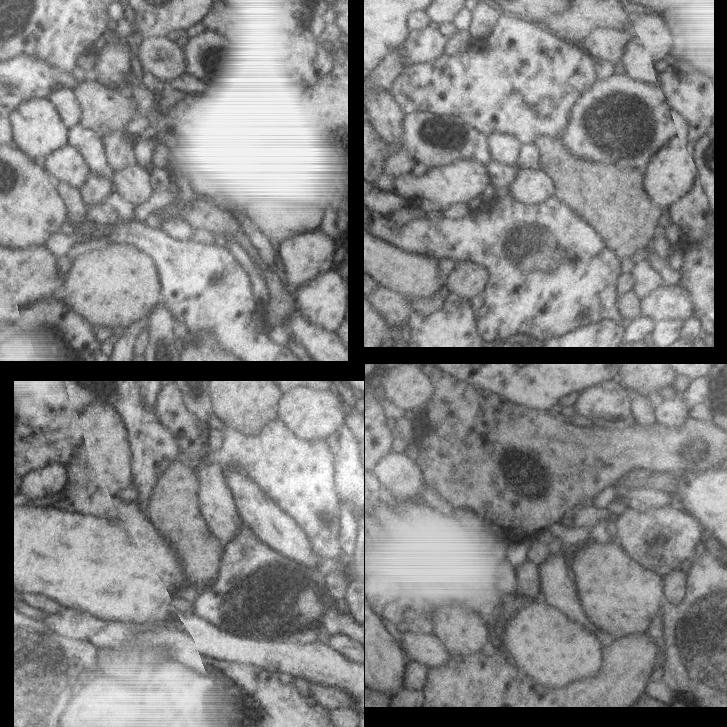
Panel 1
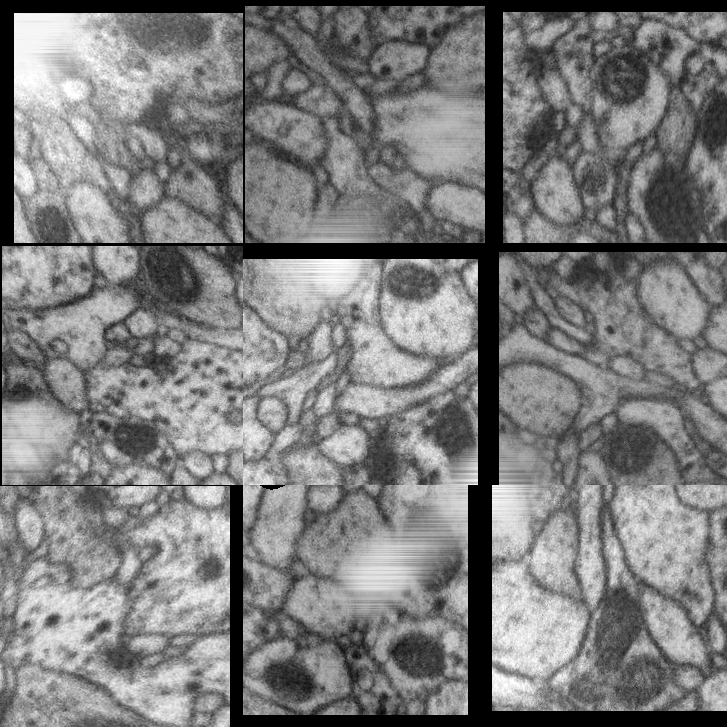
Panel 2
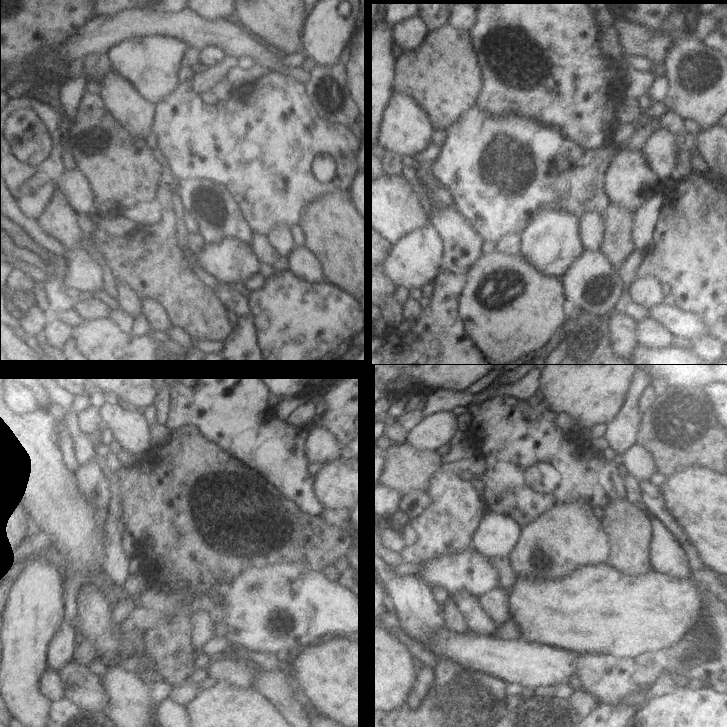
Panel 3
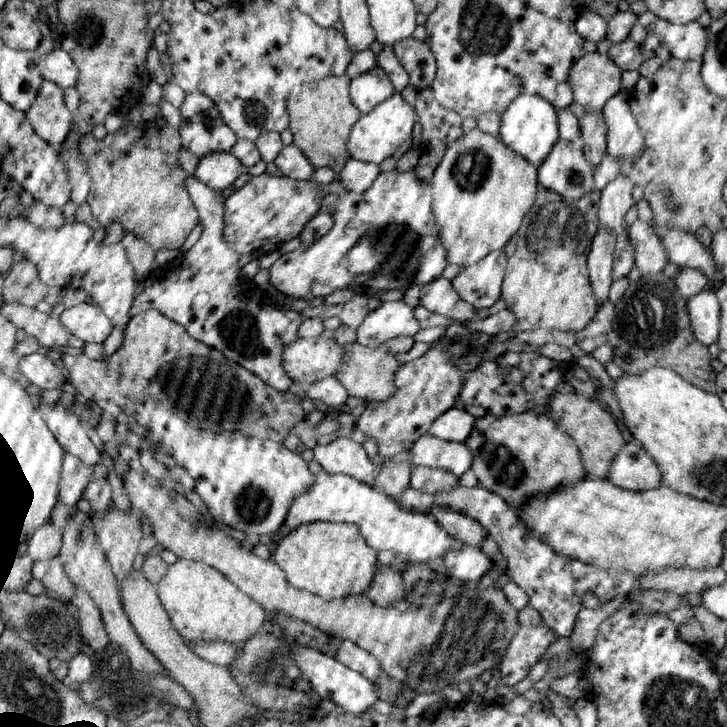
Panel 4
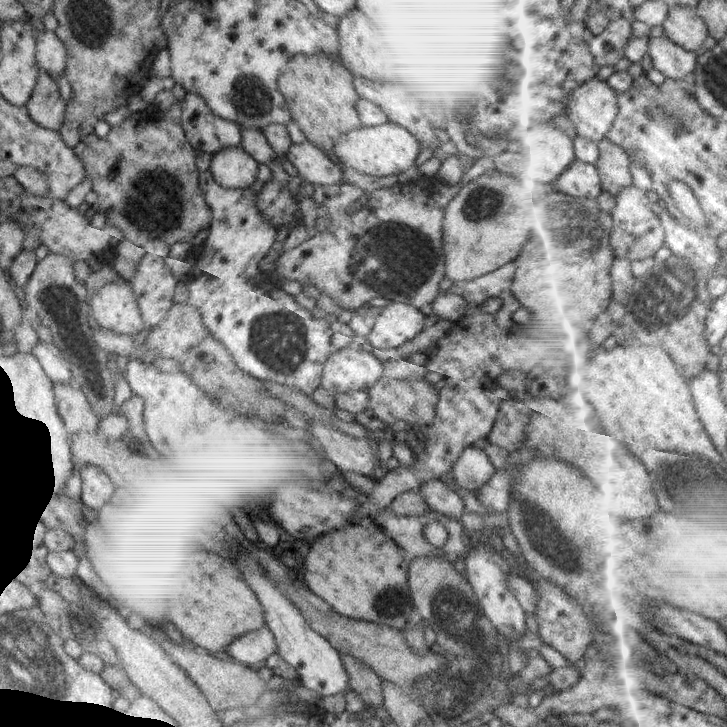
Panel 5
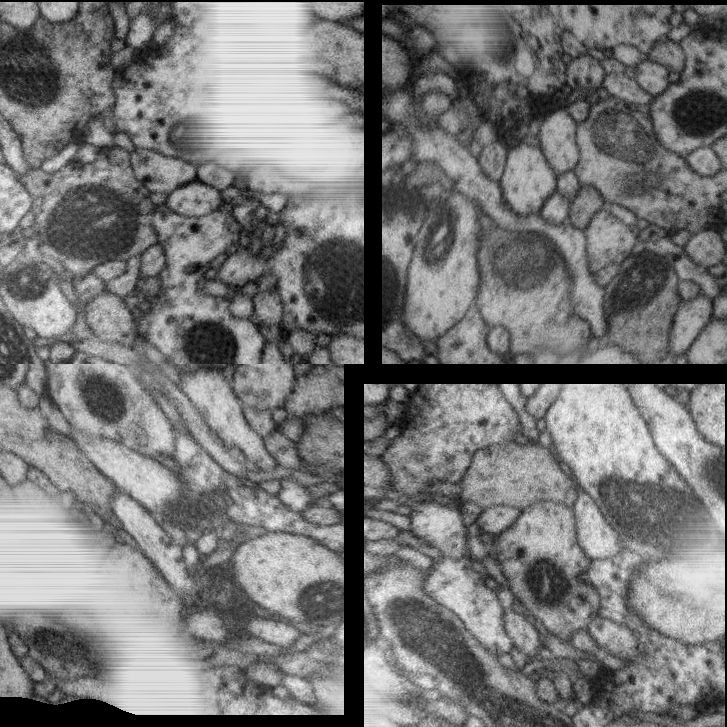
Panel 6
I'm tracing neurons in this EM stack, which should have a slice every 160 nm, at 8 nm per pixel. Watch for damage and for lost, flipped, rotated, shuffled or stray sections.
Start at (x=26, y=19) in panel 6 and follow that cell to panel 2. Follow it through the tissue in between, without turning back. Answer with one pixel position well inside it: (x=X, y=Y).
(x=66, y=380)

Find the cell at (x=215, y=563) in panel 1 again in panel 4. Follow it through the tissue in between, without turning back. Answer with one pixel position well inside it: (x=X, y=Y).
(x=590, y=426)

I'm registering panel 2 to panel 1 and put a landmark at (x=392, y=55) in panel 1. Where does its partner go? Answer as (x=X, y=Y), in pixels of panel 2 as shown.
(x=93, y=362)

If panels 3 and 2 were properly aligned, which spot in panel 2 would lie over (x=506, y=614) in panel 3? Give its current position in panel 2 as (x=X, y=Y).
(x=413, y=144)

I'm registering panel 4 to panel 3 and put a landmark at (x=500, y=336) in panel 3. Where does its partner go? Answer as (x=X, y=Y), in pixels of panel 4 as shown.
(x=475, y=222)

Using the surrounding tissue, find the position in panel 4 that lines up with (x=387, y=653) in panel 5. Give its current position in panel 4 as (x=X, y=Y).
(x=366, y=631)

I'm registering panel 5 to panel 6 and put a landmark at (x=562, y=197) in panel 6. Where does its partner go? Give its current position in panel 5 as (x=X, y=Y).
(x=592, y=173)

